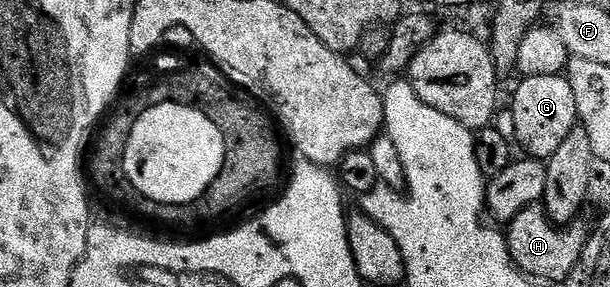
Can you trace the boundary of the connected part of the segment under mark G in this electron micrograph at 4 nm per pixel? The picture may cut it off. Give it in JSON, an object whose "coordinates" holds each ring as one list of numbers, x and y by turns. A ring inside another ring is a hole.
{"coordinates":[[560,74,522,77,520,81,511,103,517,133,516,145,520,149,522,146,525,149,522,151,528,157,548,160,559,148,559,144,563,144,571,128,578,125,575,92,571,92,568,77]]}

